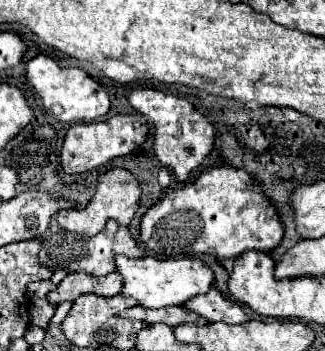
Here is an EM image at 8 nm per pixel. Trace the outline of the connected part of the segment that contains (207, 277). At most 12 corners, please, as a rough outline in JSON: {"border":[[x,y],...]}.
{"border":[[194,256],[126,258],[122,294],[144,308],[206,294],[214,272]]}

